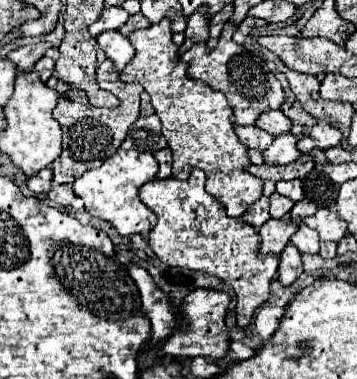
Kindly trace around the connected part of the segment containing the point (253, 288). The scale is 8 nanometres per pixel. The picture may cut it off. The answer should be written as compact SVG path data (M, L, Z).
M194 168L188 180L154 178L140 188L142 202L158 216L158 224L150 230L148 244L154 254L168 266L200 270L230 284L236 290L238 298L238 326L246 328L252 322L256 310L270 296L270 282L278 270L278 258L272 254L260 258L258 230L244 220L230 218L224 206L206 192L204 184L206 174Z

